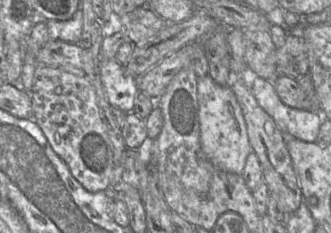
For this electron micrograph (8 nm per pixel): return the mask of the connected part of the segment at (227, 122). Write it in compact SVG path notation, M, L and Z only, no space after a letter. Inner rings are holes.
M209 74L198 78L197 93L199 104L200 144L203 156L219 170L242 175L246 159L252 152L252 148L249 142L242 109L237 101L236 95L230 86L221 86L217 84Z

